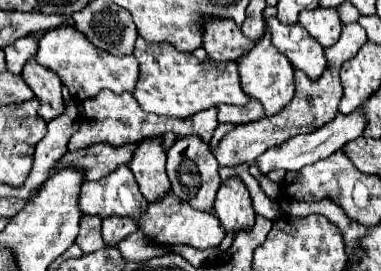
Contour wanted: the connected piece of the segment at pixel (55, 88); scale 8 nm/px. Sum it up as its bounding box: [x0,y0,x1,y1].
[21,59,65,123]

